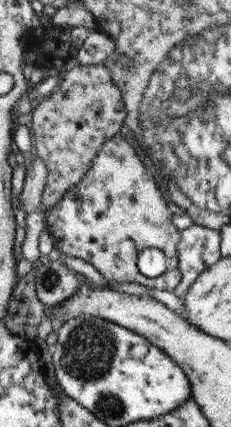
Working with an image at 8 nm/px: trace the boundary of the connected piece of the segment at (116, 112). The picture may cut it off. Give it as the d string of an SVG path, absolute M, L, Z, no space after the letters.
M80 64L67 71L51 96L29 115L35 135L33 152L43 159L49 171L40 203L41 215L46 220L63 195L86 176L101 145L120 133L127 113L121 90L111 78L109 68L103 64Z

